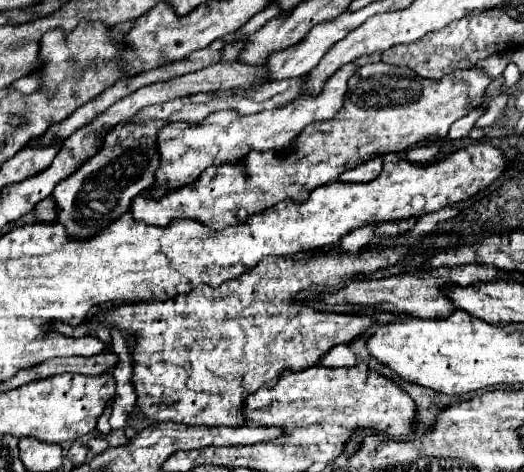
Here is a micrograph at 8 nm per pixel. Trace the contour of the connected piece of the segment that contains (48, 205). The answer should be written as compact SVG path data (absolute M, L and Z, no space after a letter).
M52 197L34 207L34 219L36 223L56 223L56 205L52 205Z

